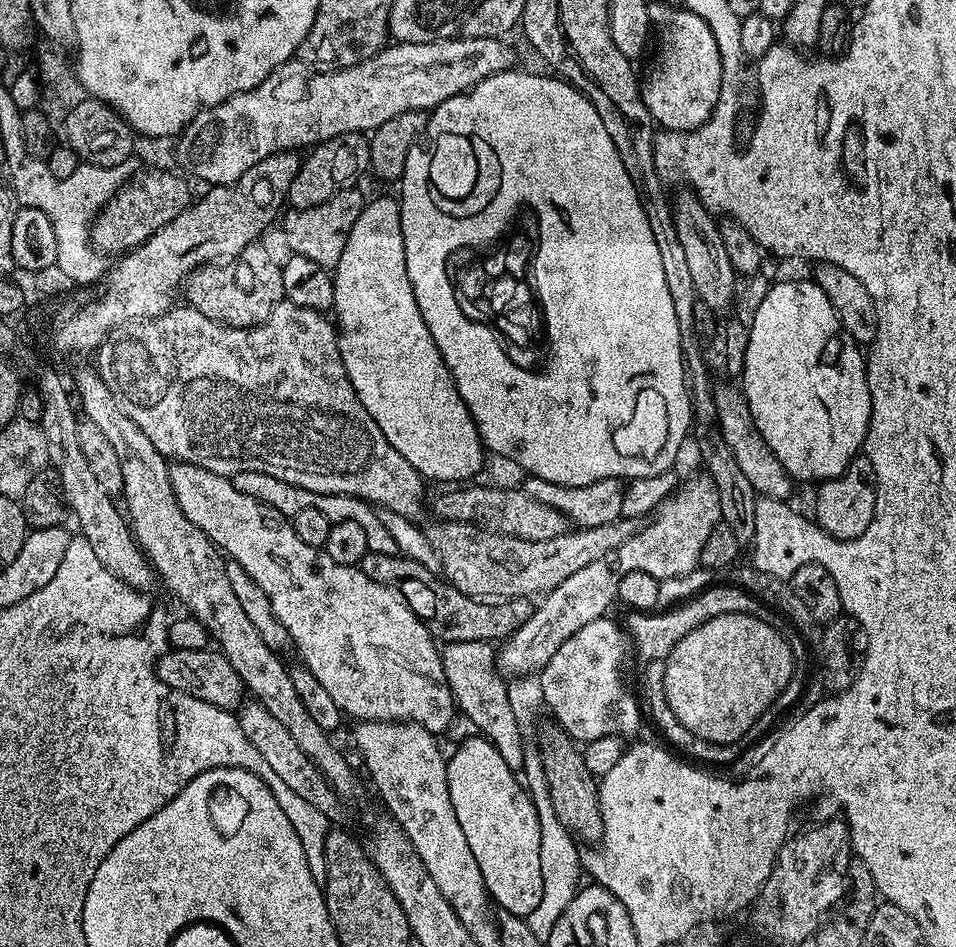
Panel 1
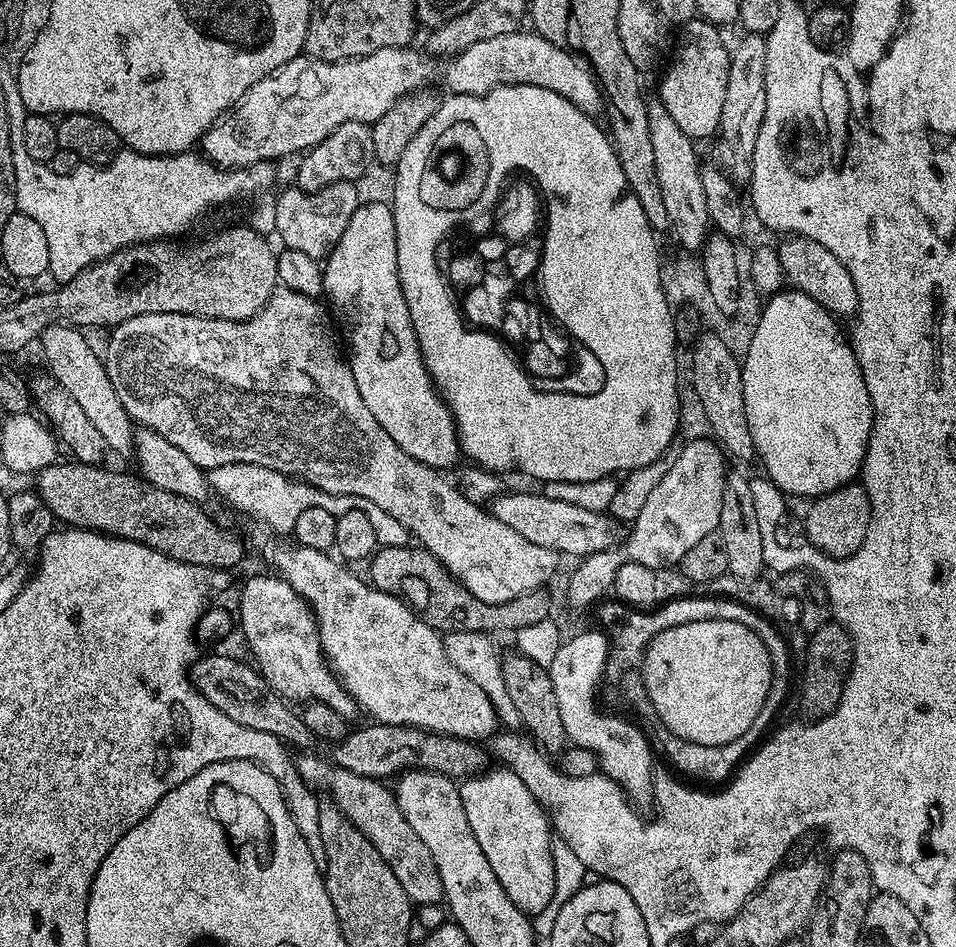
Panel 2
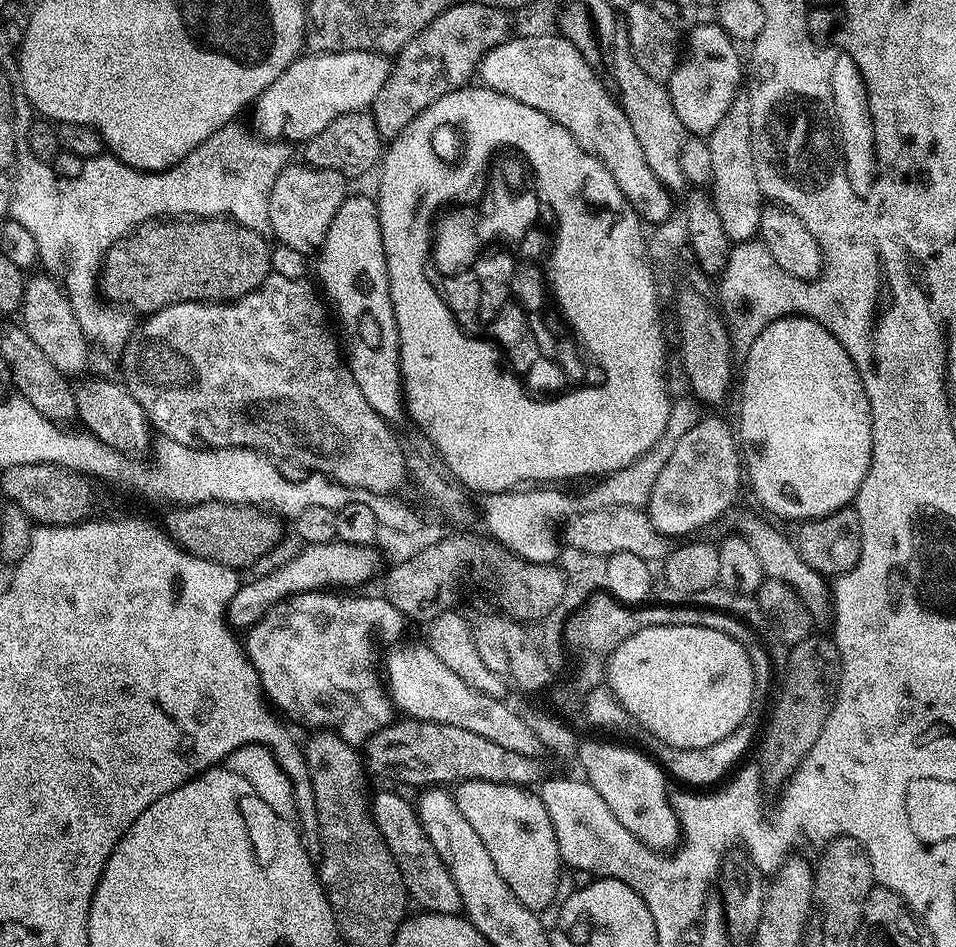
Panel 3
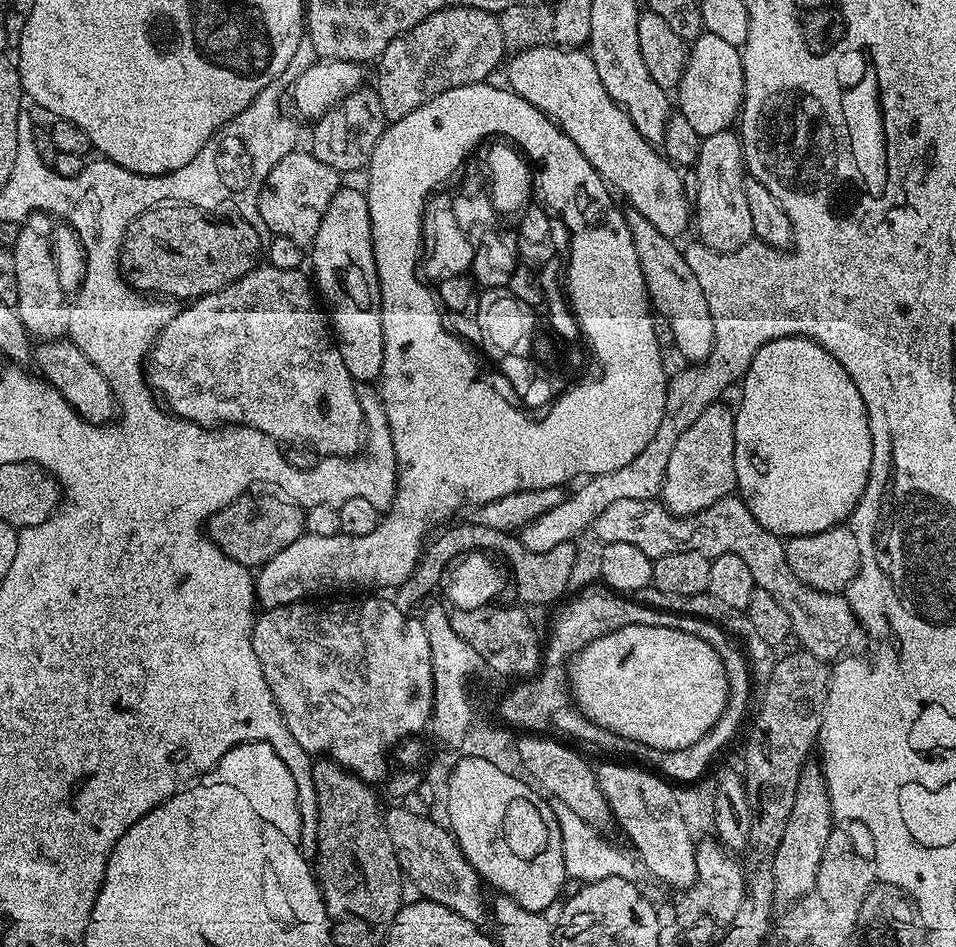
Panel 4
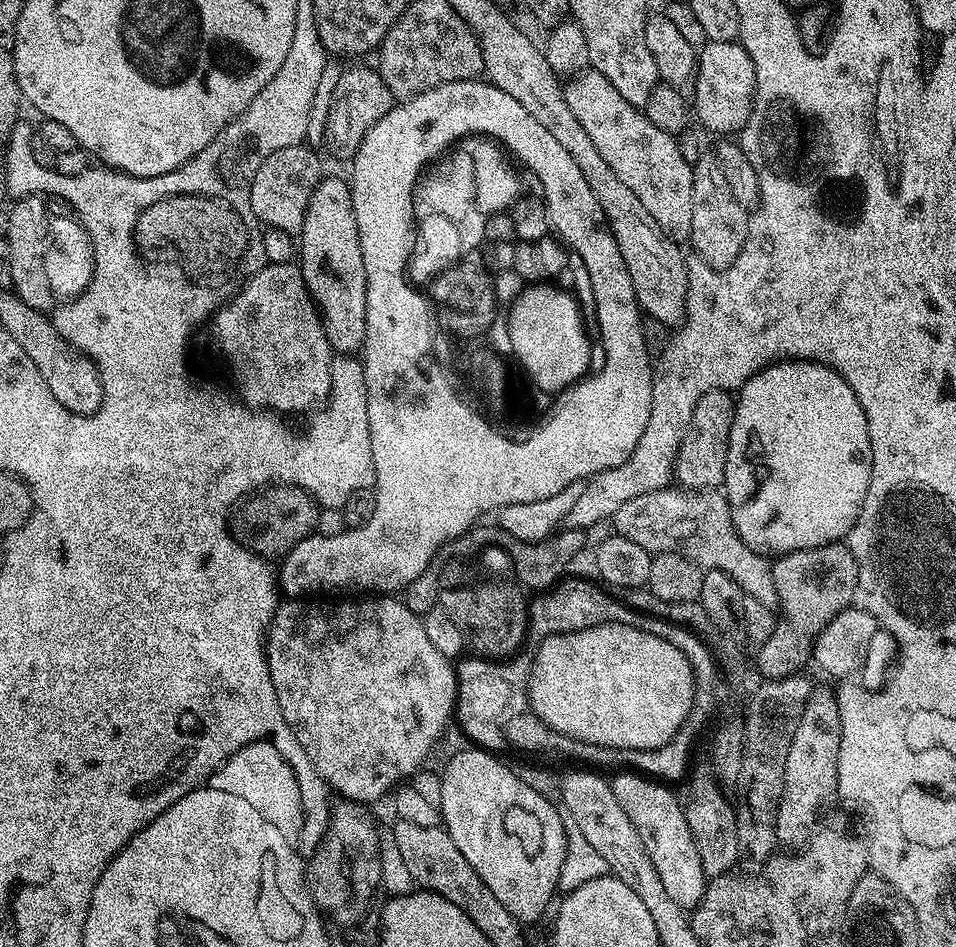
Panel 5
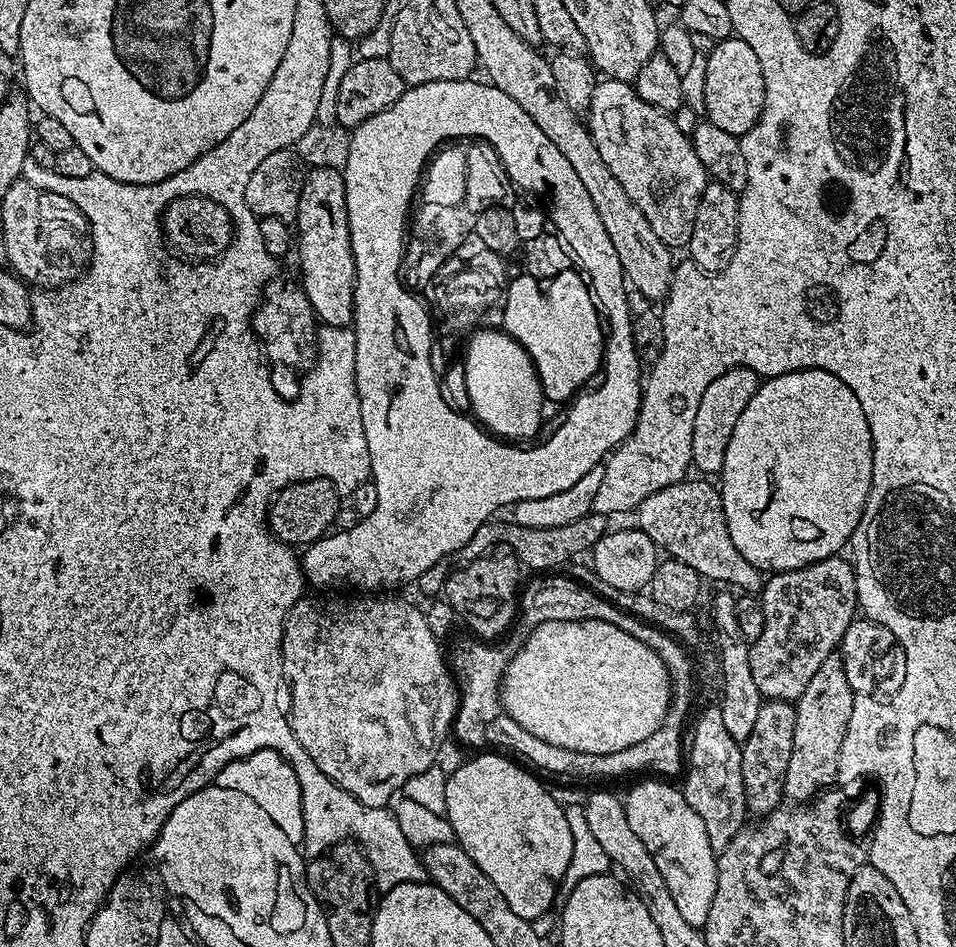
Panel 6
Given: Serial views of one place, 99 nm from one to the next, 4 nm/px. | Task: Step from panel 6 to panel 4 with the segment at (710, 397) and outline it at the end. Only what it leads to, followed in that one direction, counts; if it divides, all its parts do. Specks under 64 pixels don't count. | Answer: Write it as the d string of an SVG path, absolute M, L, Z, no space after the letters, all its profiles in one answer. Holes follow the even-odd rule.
M724 402L706 406L698 419L692 423L674 442L674 450L670 450L670 462L666 465L666 478L660 491L659 499L665 508L676 516L693 516L718 502L722 498L733 495L737 491L736 471L734 470L734 422L733 409L727 408Z

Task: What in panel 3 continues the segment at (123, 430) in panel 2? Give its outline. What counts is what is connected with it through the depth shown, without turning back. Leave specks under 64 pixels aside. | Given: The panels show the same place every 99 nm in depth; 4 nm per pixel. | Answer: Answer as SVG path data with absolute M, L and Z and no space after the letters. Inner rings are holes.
M29 279L25 283L23 316L24 332L30 334L30 338L34 338L38 350L42 350L42 354L46 354L50 362L54 362L59 372L63 372L69 378L75 378L87 366L90 341L82 328L75 324L75 319L68 309L68 295L57 281L55 284L52 280Z

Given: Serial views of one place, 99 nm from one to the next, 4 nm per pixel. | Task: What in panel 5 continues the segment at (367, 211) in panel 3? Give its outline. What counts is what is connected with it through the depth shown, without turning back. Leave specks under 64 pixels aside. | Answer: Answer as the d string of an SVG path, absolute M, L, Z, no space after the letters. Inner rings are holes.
M325 175L310 196L306 222L302 222L298 237L298 263L320 309L333 353L359 353L366 338L366 266L362 262L362 242L358 242L352 186L347 179Z

